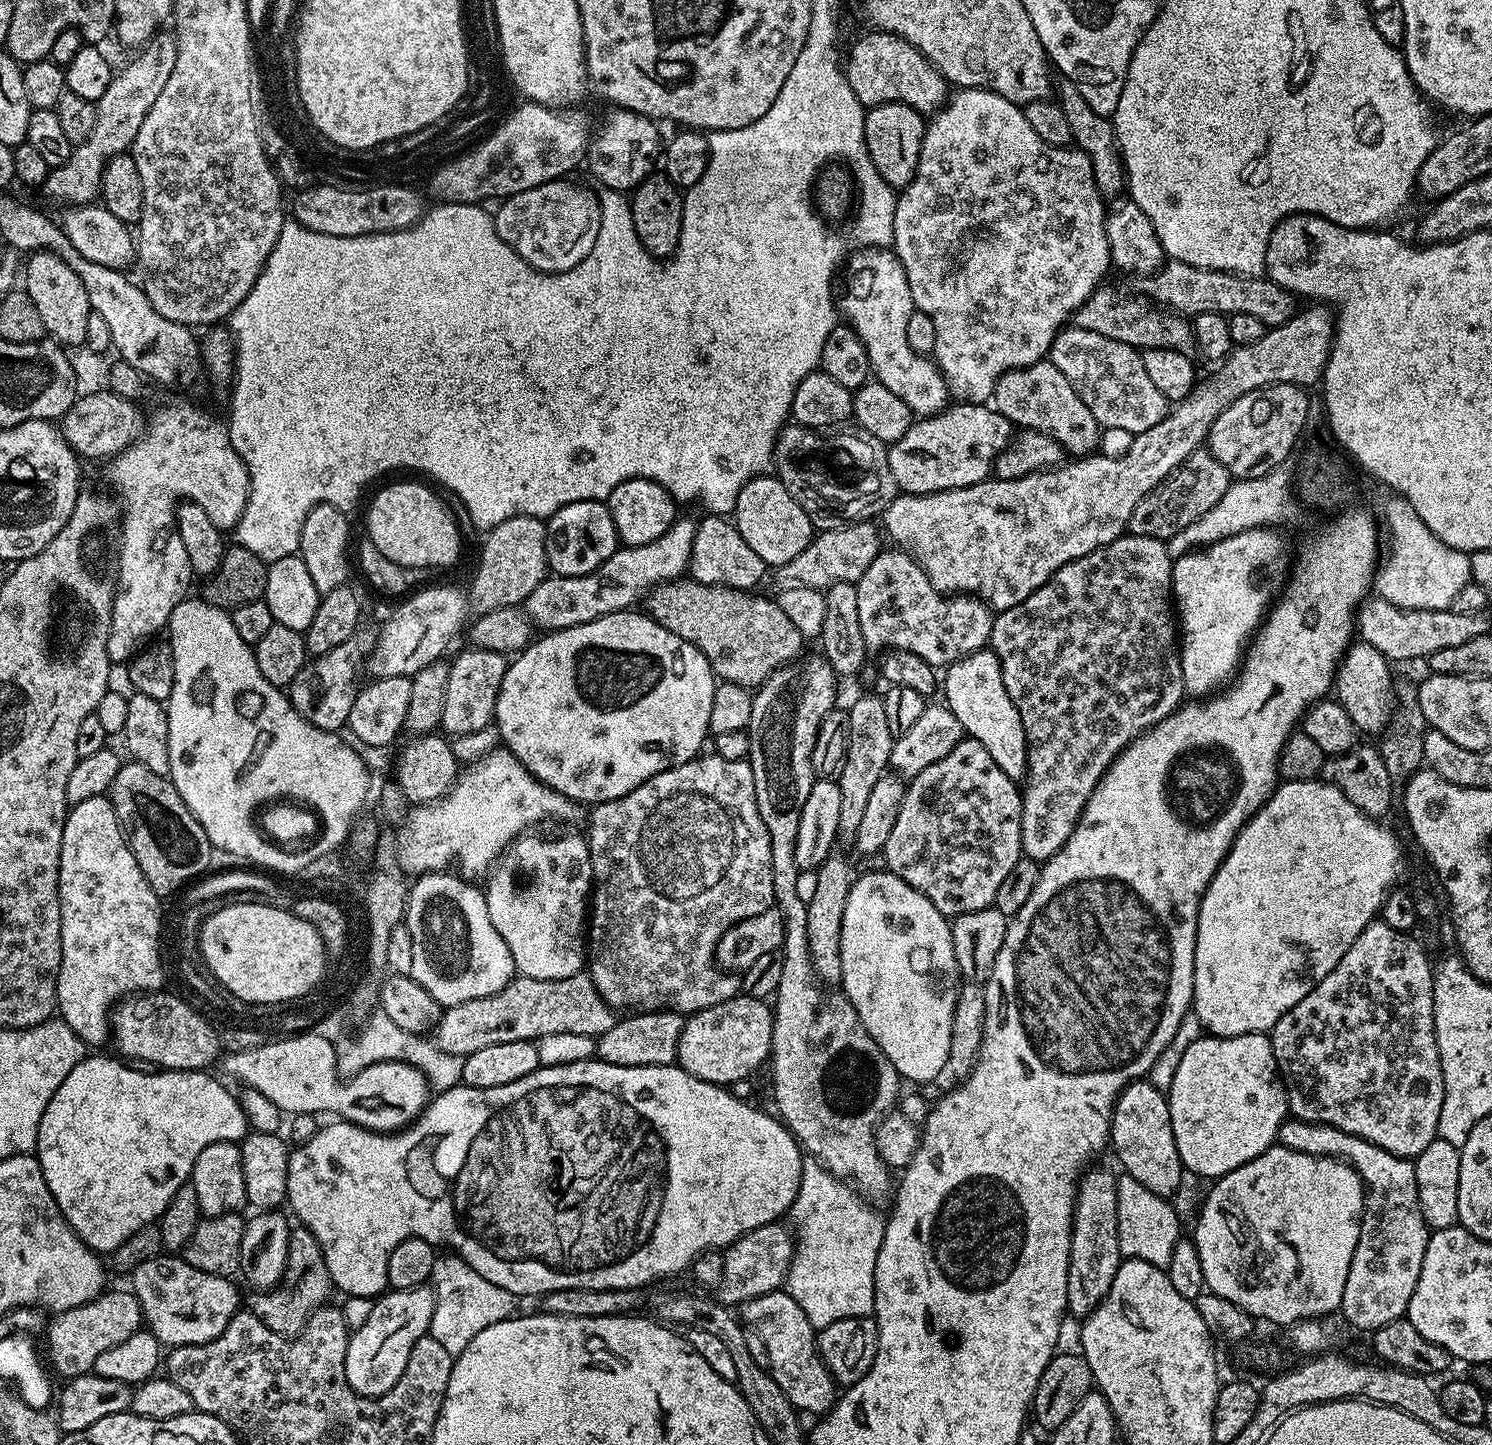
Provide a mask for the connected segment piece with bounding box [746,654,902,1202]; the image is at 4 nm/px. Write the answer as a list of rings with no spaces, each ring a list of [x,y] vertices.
[[[805,655],[803,658],[797,658],[790,664],[772,672],[770,678],[765,684],[761,684],[755,689],[752,697],[752,709],[750,710],[750,720],[746,729],[748,741],[750,742],[750,750],[748,751],[748,760],[752,765],[752,773],[754,774],[754,794],[756,795],[756,805],[758,806],[758,814],[762,818],[762,822],[766,822],[766,830],[770,834],[770,866],[772,867],[772,881],[774,882],[774,894],[772,895],[775,907],[779,908],[780,913],[784,915],[784,947],[782,955],[782,982],[778,982],[778,990],[774,997],[774,1015],[772,1018],[772,1051],[770,1053],[770,1068],[772,1064],[772,1096],[776,1099],[775,1111],[778,1113],[779,1119],[785,1128],[796,1137],[796,1143],[813,1161],[824,1165],[828,1171],[840,1177],[841,1180],[851,1182],[852,1186],[862,1196],[869,1201],[884,1200],[893,1195],[894,1192],[894,1176],[887,1164],[880,1156],[876,1149],[876,1133],[875,1128],[880,1125],[880,1121],[897,1107],[898,1101],[902,1095],[902,1078],[898,1074],[898,1070],[894,1070],[894,1062],[890,1062],[890,1058],[886,1058],[886,1054],[882,1054],[882,1050],[878,1046],[878,1042],[874,1042],[874,1038],[870,1038],[870,1034],[866,1034],[866,1026],[862,1026],[862,1022],[858,1018],[858,1010],[854,1010],[854,1006],[848,1001],[843,991],[837,990],[832,986],[825,986],[820,977],[817,976],[812,959],[810,958],[810,950],[808,949],[808,939],[806,938],[806,910],[808,904],[802,902],[802,898],[798,898],[798,878],[802,869],[794,862],[794,842],[798,838],[798,818],[802,818],[802,806],[806,806],[806,798],[810,795],[812,789],[812,755],[814,754],[814,742],[818,738],[818,730],[822,726],[822,722],[826,718],[826,714],[830,714],[832,709],[837,707],[836,700],[836,683],[838,677],[835,670],[830,666],[830,662],[825,660],[823,655],[816,656]]]

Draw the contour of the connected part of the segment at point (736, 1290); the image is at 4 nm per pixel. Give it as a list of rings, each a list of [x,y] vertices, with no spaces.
[[[784,1222],[758,1226],[742,1238],[738,1238],[723,1253],[724,1271],[718,1281],[718,1299],[721,1304],[739,1306],[750,1298],[770,1294],[785,1287],[788,1271],[792,1265],[792,1255],[796,1252],[793,1233]]]

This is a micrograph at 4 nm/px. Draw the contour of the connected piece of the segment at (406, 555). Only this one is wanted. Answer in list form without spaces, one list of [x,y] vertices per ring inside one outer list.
[[[388,484],[368,508],[367,539],[402,566],[448,568],[460,556],[460,532],[440,500],[424,484]]]

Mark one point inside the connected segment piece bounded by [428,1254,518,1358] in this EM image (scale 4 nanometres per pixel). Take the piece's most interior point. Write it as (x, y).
(465, 1303)

